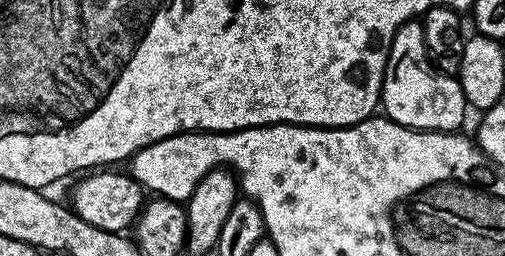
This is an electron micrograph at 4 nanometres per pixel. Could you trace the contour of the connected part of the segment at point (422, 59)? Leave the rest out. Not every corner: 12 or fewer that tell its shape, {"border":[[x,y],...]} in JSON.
{"border":[[422,21],[393,36],[381,110],[410,130],[455,132],[458,77],[434,70]]}

